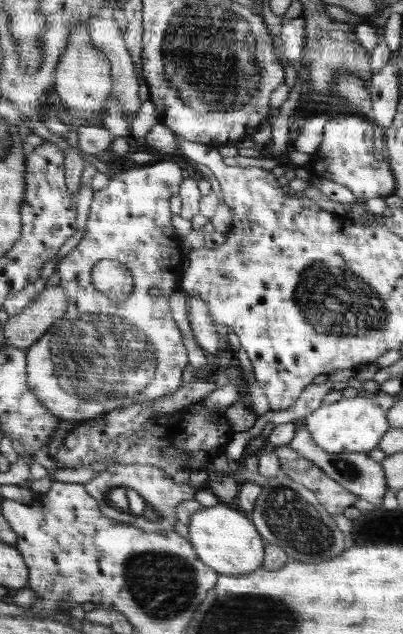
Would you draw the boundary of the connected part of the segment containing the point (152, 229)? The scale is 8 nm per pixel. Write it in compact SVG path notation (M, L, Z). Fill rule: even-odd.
M163 161L127 168L109 177L107 186L94 192L83 237L69 255L62 257L56 270L61 278L58 287L69 301L69 307L43 337L26 350L29 387L37 400L59 419L79 423L93 417L105 417L105 413L141 402L154 402L173 395L179 389L183 369L189 363L184 337L181 337L169 309L169 297L183 291L182 262L185 254L182 241L171 225L171 211L165 207L165 201L180 193L182 181L180 165ZM104 260L119 261L133 276L133 291L119 304L112 305L112 301L92 285L93 269Z

